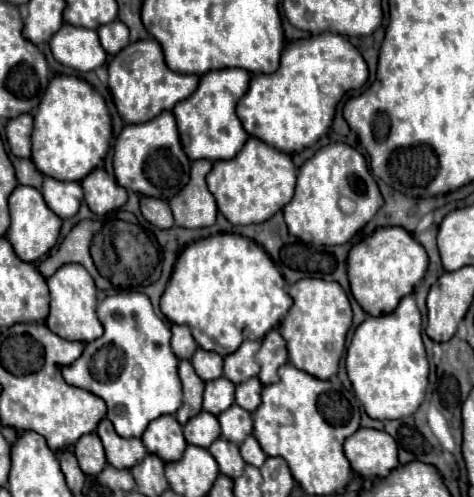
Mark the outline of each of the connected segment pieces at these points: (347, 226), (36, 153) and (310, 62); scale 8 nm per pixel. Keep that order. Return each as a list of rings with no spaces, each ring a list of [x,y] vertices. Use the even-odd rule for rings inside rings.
[[[336,142],[320,148],[310,160],[298,170],[298,182],[294,198],[284,206],[284,220],[296,238],[316,244],[316,246],[334,246],[346,244],[356,232],[360,232],[382,206],[380,190],[368,170],[364,156],[348,144]],[[346,198],[352,202],[352,214],[346,214],[340,208],[340,200]]]
[[[54,76],[34,116],[32,162],[44,176],[62,182],[80,182],[98,168],[108,152],[112,122],[100,92],[82,78]]]
[[[324,32],[290,42],[276,72],[258,74],[250,80],[248,92],[240,98],[236,114],[244,130],[268,146],[294,154],[320,140],[332,126],[336,104],[348,90],[364,86],[368,66],[362,54],[340,34]]]

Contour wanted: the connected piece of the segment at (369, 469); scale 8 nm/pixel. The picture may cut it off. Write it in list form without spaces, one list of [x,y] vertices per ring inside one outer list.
[[[360,428],[344,442],[344,454],[356,474],[368,480],[386,478],[398,466],[398,448],[392,436],[372,428]]]

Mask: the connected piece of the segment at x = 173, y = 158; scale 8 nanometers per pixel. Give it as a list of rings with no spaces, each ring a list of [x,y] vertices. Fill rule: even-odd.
[[[162,112],[144,124],[124,126],[114,144],[114,176],[118,186],[164,202],[170,202],[188,184],[190,160],[180,146],[176,118],[172,112]]]

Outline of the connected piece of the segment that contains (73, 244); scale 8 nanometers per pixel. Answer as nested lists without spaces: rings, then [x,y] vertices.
[[[82,220],[82,222],[78,222],[72,228],[72,232],[64,238],[64,242],[60,244],[60,248],[54,254],[50,254],[40,264],[40,268],[38,268],[40,274],[44,278],[50,278],[60,266],[64,266],[68,262],[76,262],[76,264],[82,264],[90,272],[90,276],[94,278],[94,282],[96,282],[96,286],[98,286],[100,292],[108,290],[110,282],[98,274],[98,270],[96,270],[96,266],[92,262],[92,256],[90,256],[92,238],[94,238],[94,234],[100,232],[100,228],[102,228],[102,224],[96,222],[96,220]]]

